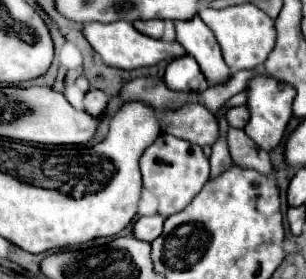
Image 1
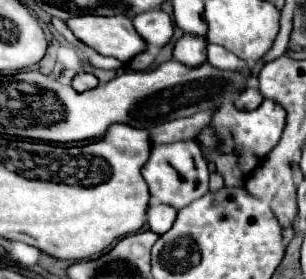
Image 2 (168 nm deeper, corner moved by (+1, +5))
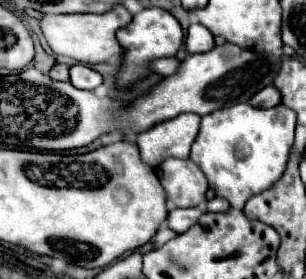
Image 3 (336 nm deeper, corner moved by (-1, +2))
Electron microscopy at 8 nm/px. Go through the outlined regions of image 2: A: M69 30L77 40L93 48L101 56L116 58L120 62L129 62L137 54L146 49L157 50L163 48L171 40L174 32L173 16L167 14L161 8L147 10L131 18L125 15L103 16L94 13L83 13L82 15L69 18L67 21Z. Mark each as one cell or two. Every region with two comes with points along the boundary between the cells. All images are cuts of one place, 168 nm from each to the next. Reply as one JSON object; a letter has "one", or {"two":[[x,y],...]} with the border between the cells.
{"A":{"two":[[132,18],[132,26],[147,48]]}}

